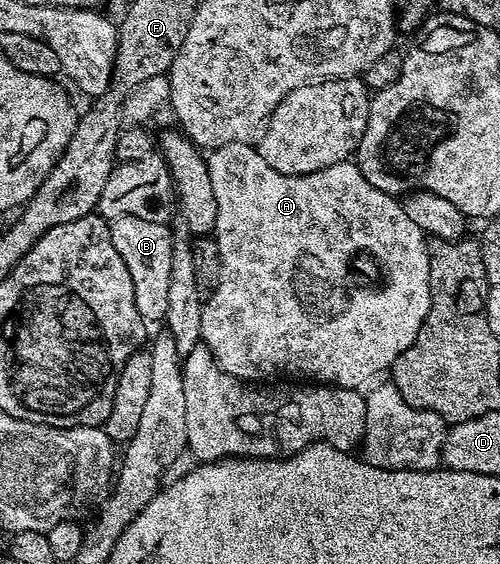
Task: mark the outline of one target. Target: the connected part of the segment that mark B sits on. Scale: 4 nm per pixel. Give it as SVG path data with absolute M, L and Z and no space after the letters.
M121 216L111 222L113 248L121 252L125 268L129 268L129 280L133 280L133 296L137 300L137 312L144 322L162 323L169 308L169 274L173 268L173 230L166 222L141 220L141 216Z

